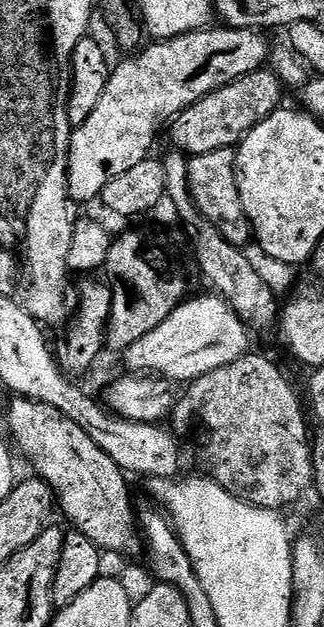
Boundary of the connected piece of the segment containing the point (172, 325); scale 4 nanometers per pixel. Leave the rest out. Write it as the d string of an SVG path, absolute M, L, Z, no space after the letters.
M219 295L204 296L201 300L185 299L146 338L138 338L134 346L123 353L122 360L128 363L132 374L164 376L167 380L191 382L218 370L249 351L250 329L240 315Z

